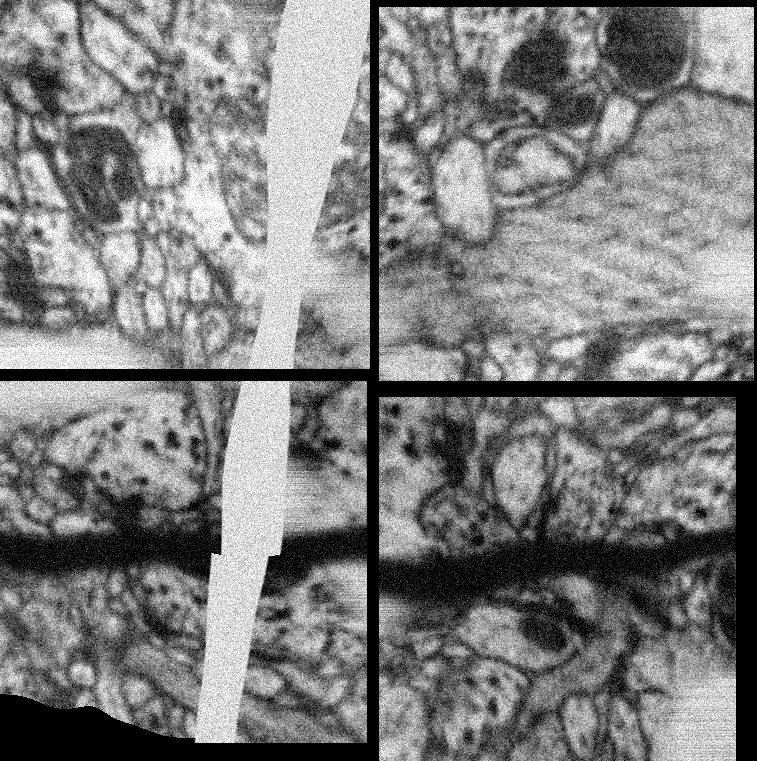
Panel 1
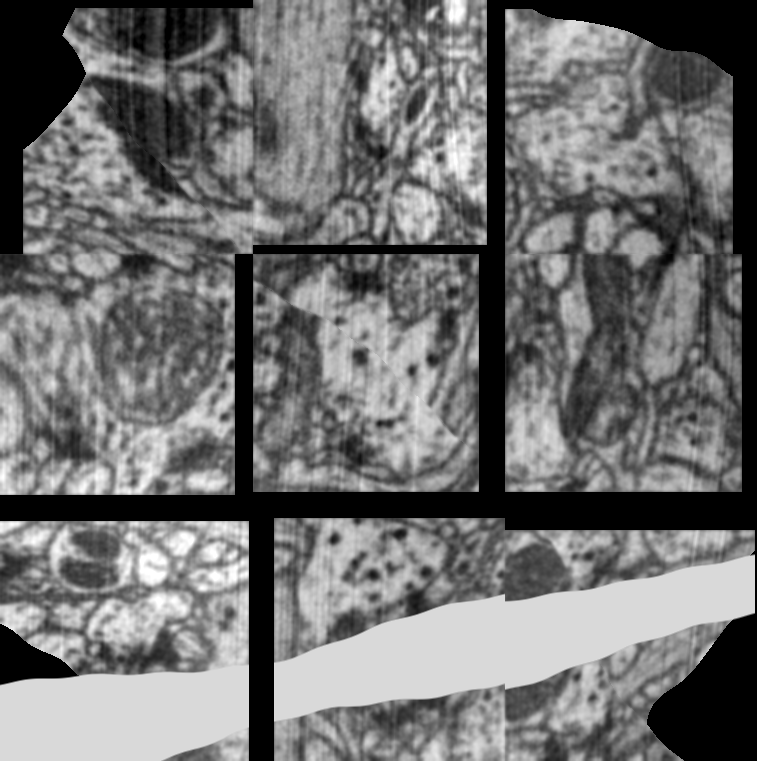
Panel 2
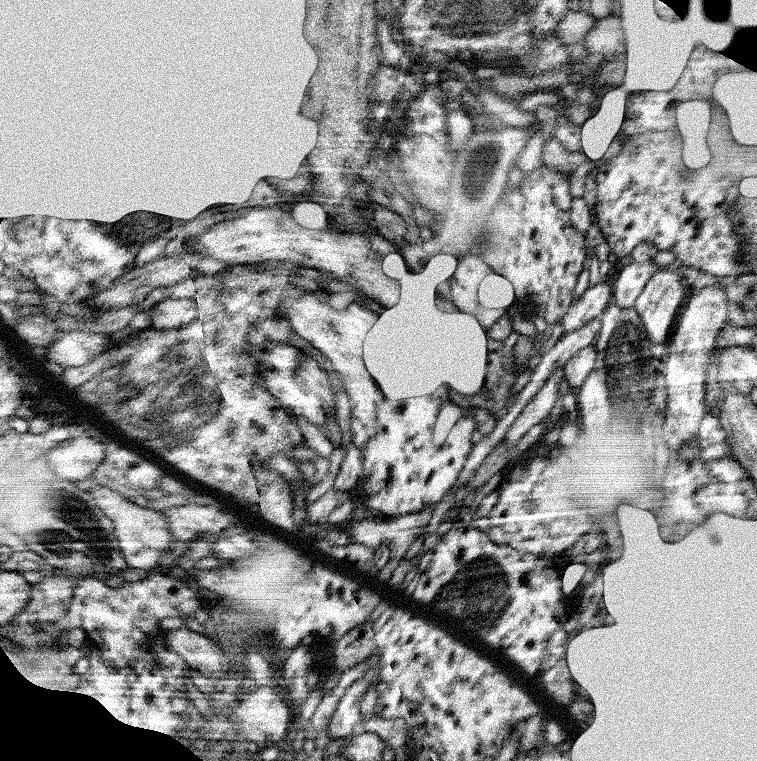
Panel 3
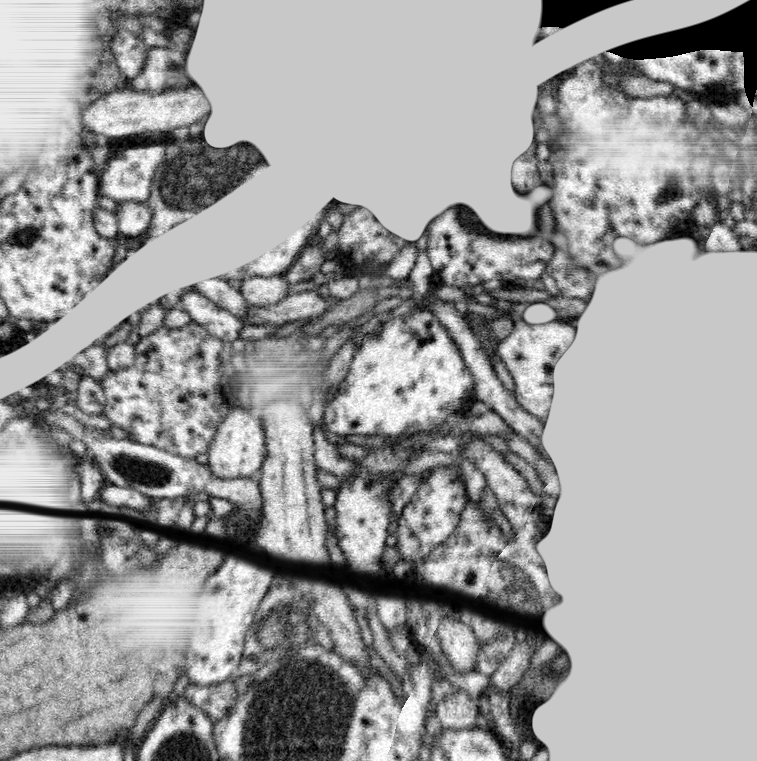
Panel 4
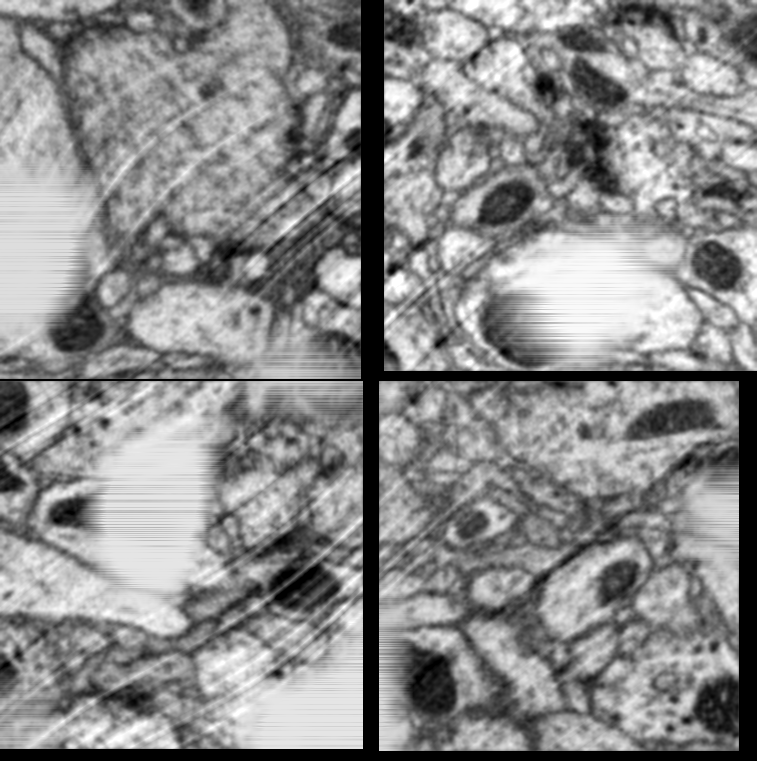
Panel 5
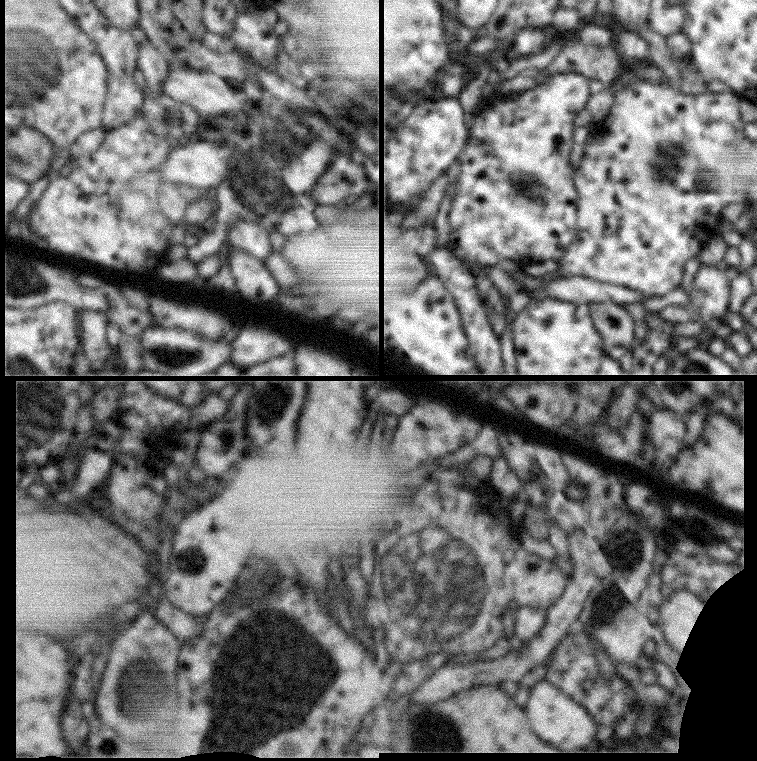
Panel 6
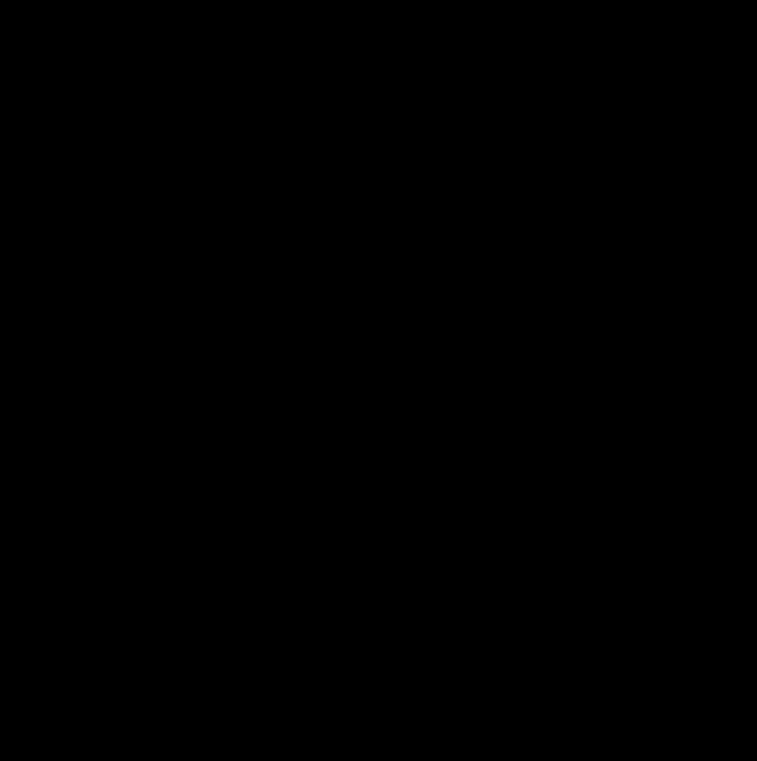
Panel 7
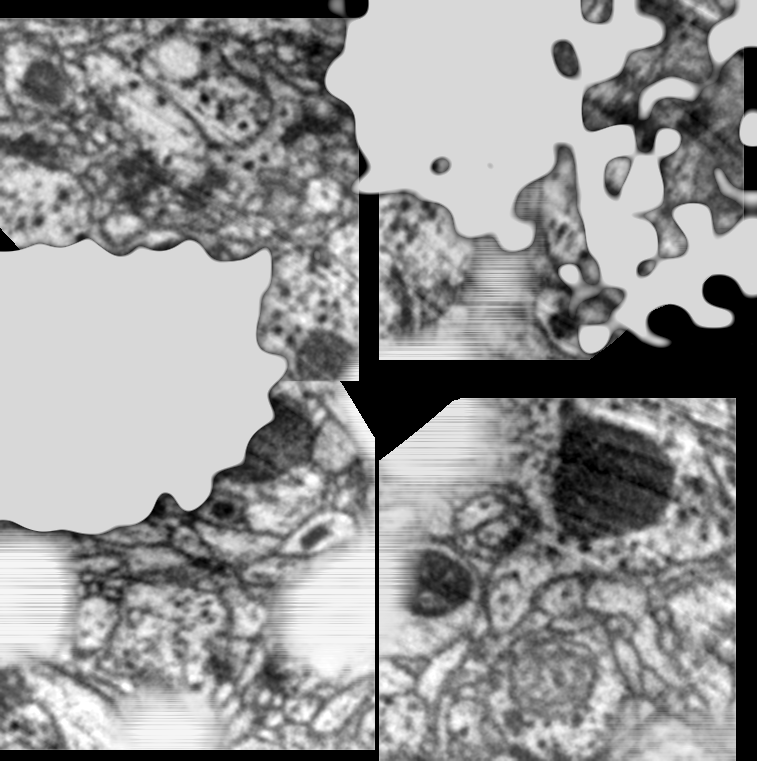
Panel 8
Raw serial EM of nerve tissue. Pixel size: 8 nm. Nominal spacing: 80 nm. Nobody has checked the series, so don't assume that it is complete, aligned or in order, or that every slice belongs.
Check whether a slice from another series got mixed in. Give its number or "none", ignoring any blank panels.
5

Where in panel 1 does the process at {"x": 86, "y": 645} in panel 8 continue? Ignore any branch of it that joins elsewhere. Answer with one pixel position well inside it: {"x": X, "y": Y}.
{"x": 518, "y": 479}

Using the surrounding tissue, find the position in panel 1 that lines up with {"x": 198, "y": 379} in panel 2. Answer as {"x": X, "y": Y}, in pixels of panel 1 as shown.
{"x": 261, "y": 213}

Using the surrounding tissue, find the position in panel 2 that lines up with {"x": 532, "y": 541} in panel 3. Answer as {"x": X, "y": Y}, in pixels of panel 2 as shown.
{"x": 538, "y": 470}

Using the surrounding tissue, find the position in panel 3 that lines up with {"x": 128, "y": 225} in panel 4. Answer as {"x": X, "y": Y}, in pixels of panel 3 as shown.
{"x": 625, "y": 272}

